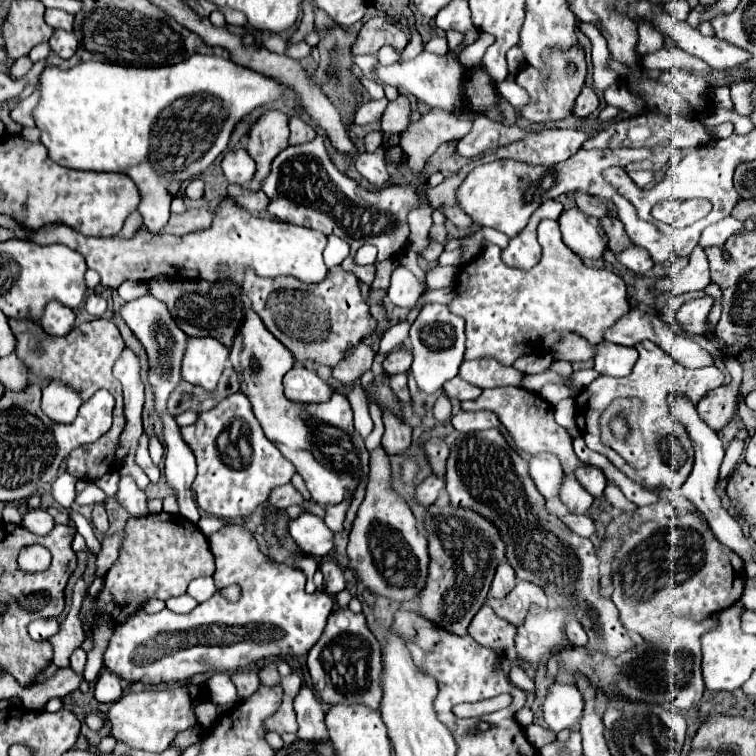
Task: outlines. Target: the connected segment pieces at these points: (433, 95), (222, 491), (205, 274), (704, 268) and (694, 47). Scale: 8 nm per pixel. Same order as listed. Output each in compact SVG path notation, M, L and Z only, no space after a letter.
M476 27L474 29L468 29L464 33L464 41L460 47L456 49L450 49L446 55L438 57L438 55L432 55L428 51L422 51L418 57L414 57L412 61L406 61L406 63L394 63L390 67L384 67L384 65L378 65L378 75L382 81L386 81L388 85L394 85L396 89L400 91L406 91L406 93L412 93L416 95L420 101L428 103L430 107L438 107L438 109L444 109L444 111L456 111L458 107L464 105L462 101L462 95L464 95L464 71L466 67L458 61L458 55L468 47L472 45L476 39L478 39L478 33Z
M244 393L228 395L214 409L198 413L196 423L182 427L180 431L198 463L198 475L192 483L196 503L210 515L224 519L248 517L270 497L274 487L290 483L296 473L294 465L290 465L262 433Z
M230 195L222 197L220 205L214 209L214 219L208 229L192 231L184 237L152 235L140 229L132 239L98 239L82 237L78 231L56 223L32 231L32 241L38 245L60 243L78 251L86 259L88 269L94 269L100 275L100 285L110 289L120 287L128 279L142 281L156 279L158 275L166 275L172 279L200 277L204 281L214 281L220 265L228 265L230 279L234 279L238 273L244 273L246 267L252 267L260 277L290 275L304 283L318 283L328 273L322 259L324 247L328 243L324 233L282 221L254 217L246 209L242 209Z
M694 247L694 251L688 255L688 265L678 271L676 275L668 275L658 281L654 287L656 293L690 293L690 291L702 291L708 285L708 259L702 247Z
M660 5L656 7L656 27L662 33L674 37L682 51L706 61L716 71L730 71L750 59L750 53L744 49L734 47L718 37L704 37L686 21L674 21Z

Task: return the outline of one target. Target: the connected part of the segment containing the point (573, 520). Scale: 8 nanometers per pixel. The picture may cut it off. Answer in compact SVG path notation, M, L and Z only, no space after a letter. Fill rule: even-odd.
M566 515L561 518L562 523L572 532L589 538L594 533L594 521L590 517L578 517L578 515Z

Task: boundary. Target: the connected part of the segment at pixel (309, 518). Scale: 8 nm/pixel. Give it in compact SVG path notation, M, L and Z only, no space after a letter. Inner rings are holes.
M300 513L298 519L290 521L290 537L310 557L324 557L334 545L334 533L326 527L324 519L310 513Z

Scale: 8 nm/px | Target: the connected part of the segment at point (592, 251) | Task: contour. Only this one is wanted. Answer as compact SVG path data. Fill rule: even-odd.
M578 207L564 211L560 221L560 233L566 243L580 259L600 259L606 251L606 233L596 217L584 215Z

